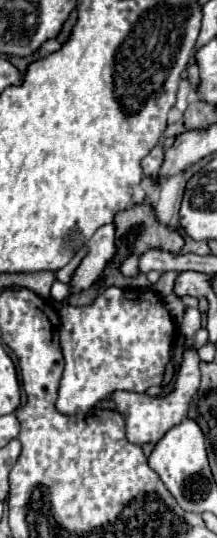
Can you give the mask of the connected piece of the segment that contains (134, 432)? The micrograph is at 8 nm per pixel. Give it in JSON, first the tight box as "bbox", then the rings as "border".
{"bbox":[113,308,201,446],"border":[[[189,308],[185,312],[185,318],[183,318],[183,324],[181,324],[181,332],[185,334],[185,350],[183,350],[183,362],[177,370],[177,384],[171,392],[163,394],[163,396],[149,396],[149,394],[139,394],[139,392],[125,392],[125,390],[119,390],[119,392],[113,392],[113,402],[117,404],[117,412],[127,420],[125,426],[127,426],[127,440],[137,444],[137,446],[143,446],[143,444],[157,444],[163,434],[173,428],[175,424],[179,424],[183,420],[183,416],[187,414],[187,408],[189,408],[189,402],[193,398],[193,394],[197,392],[199,388],[199,356],[197,356],[197,350],[193,348],[193,336],[195,332],[201,328],[201,316],[199,316],[199,310],[197,308]]]}

